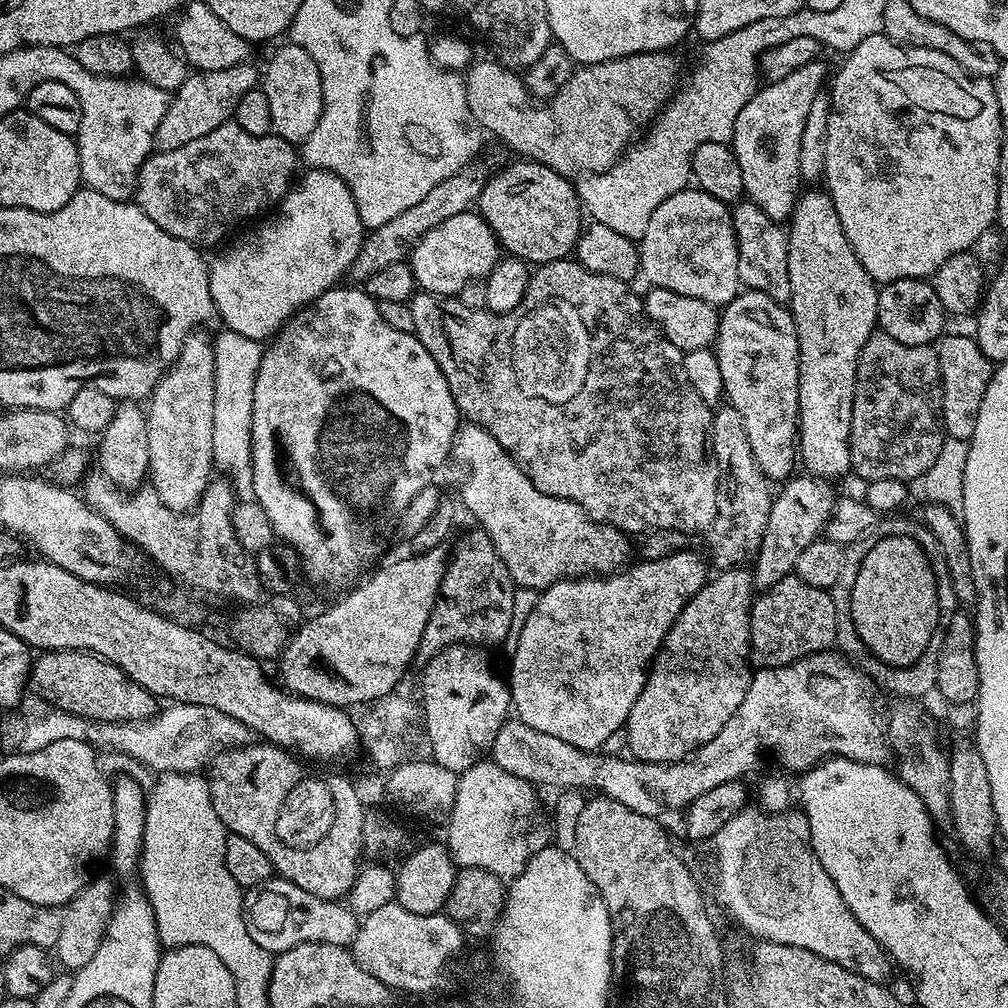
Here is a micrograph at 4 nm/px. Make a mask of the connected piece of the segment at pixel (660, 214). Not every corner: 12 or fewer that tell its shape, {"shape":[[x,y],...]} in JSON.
{"shape":[[689,186],[639,240],[651,287],[742,291],[732,208]]}

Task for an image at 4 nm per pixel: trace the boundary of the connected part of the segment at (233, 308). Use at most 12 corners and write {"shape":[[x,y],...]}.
{"shape":[[308,170],[221,260],[225,329],[275,337],[358,258],[346,182]]}

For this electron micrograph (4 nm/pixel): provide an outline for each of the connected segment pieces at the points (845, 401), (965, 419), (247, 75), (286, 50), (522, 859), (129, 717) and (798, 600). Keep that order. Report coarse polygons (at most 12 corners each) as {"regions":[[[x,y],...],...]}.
{"regions":[[[824,190],[790,217],[798,460],[849,475],[878,284]],[[945,335],[940,359],[948,436],[971,441],[994,371],[971,336]],[[252,62],[193,71],[158,122],[176,152],[235,117]],[[284,42],[262,68],[272,132],[303,145],[324,109],[322,78]],[[483,760],[458,777],[445,847],[515,878],[549,847],[537,787]],[[44,650],[31,687],[45,705],[134,724],[157,697],[91,652]],[[795,574],[755,597],[750,664],[777,668],[836,640],[833,593]]]}

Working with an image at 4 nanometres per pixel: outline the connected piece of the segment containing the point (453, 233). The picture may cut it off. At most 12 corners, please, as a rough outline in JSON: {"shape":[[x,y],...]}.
{"shape":[[475,211],[454,214],[410,253],[423,291],[455,297],[502,259]]}

